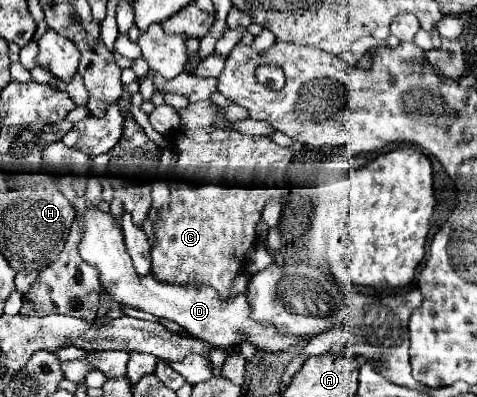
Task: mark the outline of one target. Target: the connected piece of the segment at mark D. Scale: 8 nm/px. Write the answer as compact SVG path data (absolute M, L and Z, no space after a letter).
M60 175L58 177L60 191L70 199L76 213L84 217L84 235L80 241L80 255L84 261L96 265L100 271L100 283L104 289L122 305L130 305L134 309L142 309L146 313L152 313L156 317L166 317L184 327L186 333L190 333L196 339L202 339L206 343L212 343L220 349L234 349L242 341L248 341L260 351L292 351L296 347L304 347L308 337L300 335L284 335L280 333L272 323L260 323L250 317L250 305L246 299L246 293L240 293L228 301L222 301L214 289L210 287L190 287L190 285L170 285L154 279L154 275L138 275L132 259L126 251L124 235L120 227L112 221L110 213L102 213L98 209L86 207L84 203L84 189L86 189L86 177L80 175Z

